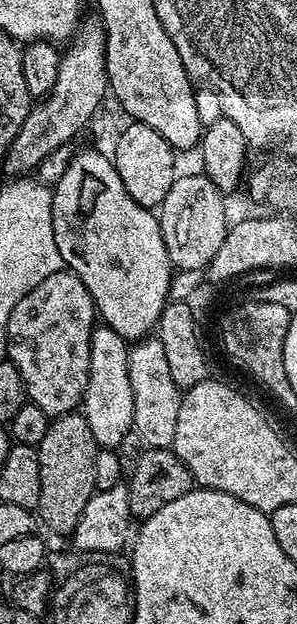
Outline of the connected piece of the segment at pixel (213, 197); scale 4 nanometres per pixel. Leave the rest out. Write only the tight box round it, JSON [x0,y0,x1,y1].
[158,171,230,270]

